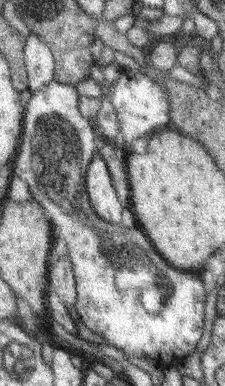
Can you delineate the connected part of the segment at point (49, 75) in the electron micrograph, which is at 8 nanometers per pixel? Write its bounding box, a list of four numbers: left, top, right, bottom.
[23,32,56,93]

